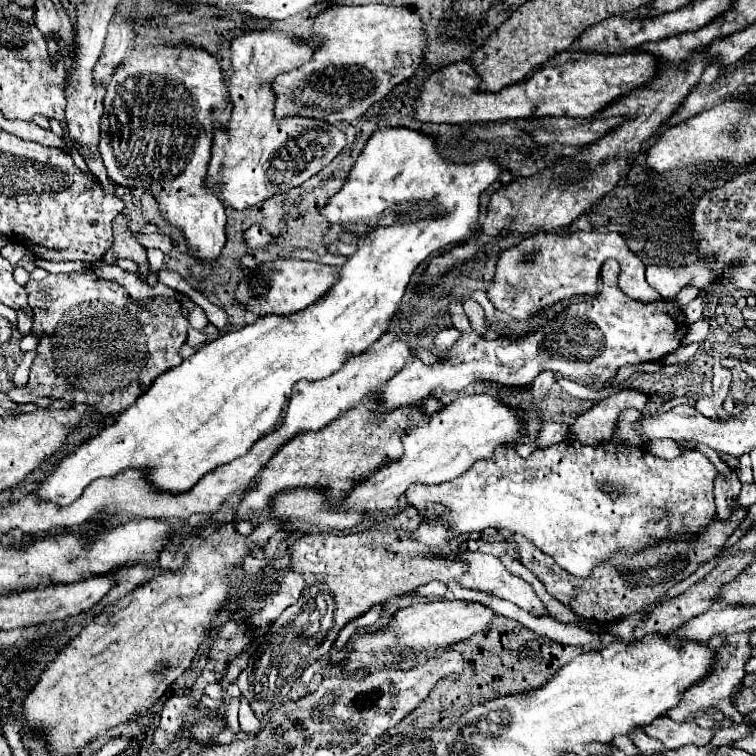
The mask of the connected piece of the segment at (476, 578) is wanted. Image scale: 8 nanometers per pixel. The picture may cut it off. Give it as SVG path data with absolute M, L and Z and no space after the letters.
M468 553L464 555L464 559L468 559L468 571L460 579L456 579L458 585L486 591L500 599L512 601L530 615L548 615L546 607L532 591L532 585L508 573L498 557L488 553Z

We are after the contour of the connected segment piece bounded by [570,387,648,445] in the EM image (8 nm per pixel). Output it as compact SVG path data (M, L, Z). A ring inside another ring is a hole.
M630 387L616 389L612 391L612 395L594 403L584 415L580 415L570 427L570 433L586 445L608 443L612 439L614 425L622 409L628 409L628 407L644 409L646 401L648 397L638 389L630 389Z

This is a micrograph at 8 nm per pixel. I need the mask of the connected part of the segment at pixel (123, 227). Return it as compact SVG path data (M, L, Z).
M116 215L112 223L114 223L114 241L110 247L110 253L116 259L104 259L104 261L108 265L114 265L118 259L132 259L132 261L135 259L135 262L138 263L140 277L146 279L150 273L146 249L136 243L136 237L128 229L128 219L124 215Z

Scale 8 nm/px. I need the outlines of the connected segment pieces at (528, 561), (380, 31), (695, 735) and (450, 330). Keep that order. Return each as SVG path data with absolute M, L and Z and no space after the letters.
M734 507L730 519L714 519L708 523L704 535L698 535L694 539L662 539L652 543L652 547L644 547L644 551L636 551L636 555L624 555L622 551L612 555L608 563L598 563L588 575L588 579L576 579L574 575L568 575L562 567L556 567L554 560L542 553L532 543L524 541L522 535L514 533L502 533L502 537L514 545L520 547L521 562L534 573L544 585L546 591L564 603L568 609L572 609L576 615L580 615L586 621L592 623L612 623L624 615L638 613L646 605L652 605L660 595L664 595L672 585L680 583L688 575L692 575L702 563L716 557L730 535L740 527L740 523L748 517L748 509Z
M334 5L322 9L310 27L314 55L304 67L274 79L276 119L304 115L326 123L354 121L386 93L410 77L422 61L424 29L418 13L388 5Z
M668 717L654 719L650 725L644 727L644 731L662 741L666 749L680 749L684 745L696 745L696 747L708 747L712 741L714 731L712 729L702 729L696 725L696 721L686 721L686 723L674 723Z
M446 327L446 329L441 330L434 340L436 349L440 353L446 353L452 349L452 345L460 339L460 333L456 330L456 327Z

